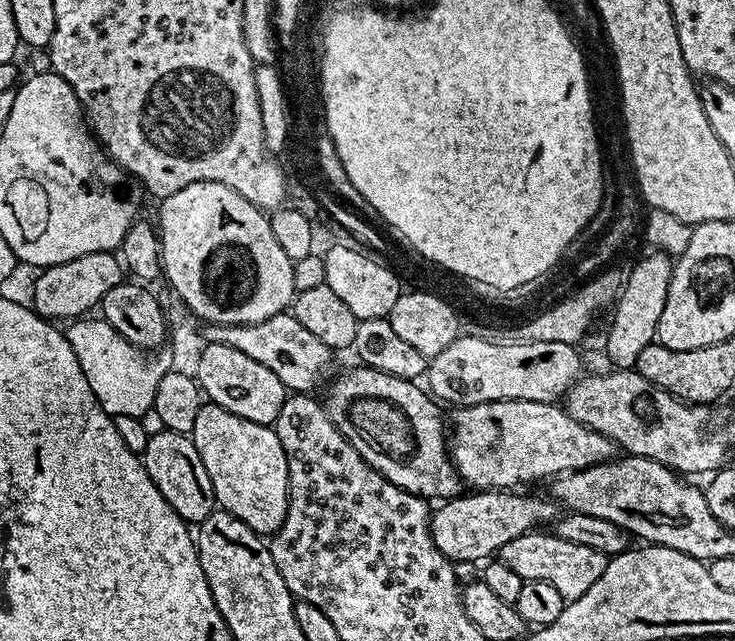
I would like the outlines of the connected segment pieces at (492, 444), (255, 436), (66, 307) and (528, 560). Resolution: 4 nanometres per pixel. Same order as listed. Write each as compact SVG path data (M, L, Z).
M499 400L498 402L486 402L485 404L475 404L469 408L457 407L456 412L456 444L451 445L450 459L456 465L456 474L461 481L469 484L472 490L512 490L516 484L528 484L531 480L544 480L555 478L562 472L577 472L579 468L589 468L591 464L604 464L607 460L613 459L614 445L611 440L607 440L602 434L590 430L586 425L580 423L571 416L563 407L555 403L539 404L533 400Z
M204 402L198 410L198 418L194 418L194 430L190 435L210 474L217 505L250 526L257 536L268 538L275 534L283 526L288 513L288 459L282 442L276 437L275 427L250 422L238 414L230 414L230 410L222 406Z
M92 252L88 256L79 256L65 264L56 264L53 268L45 268L39 273L36 285L32 288L31 307L34 311L53 322L71 322L83 317L87 308L92 308L103 301L106 290L114 283L113 277L108 277L108 268L113 257L106 252Z
M533 530L514 538L514 542L506 542L506 546L500 548L498 556L507 568L514 570L514 574L518 574L523 580L550 582L550 586L554 586L554 590L558 590L565 601L576 600L586 594L586 590L590 590L590 586L594 586L594 582L602 578L609 561L608 556L588 545L564 541L544 530Z

